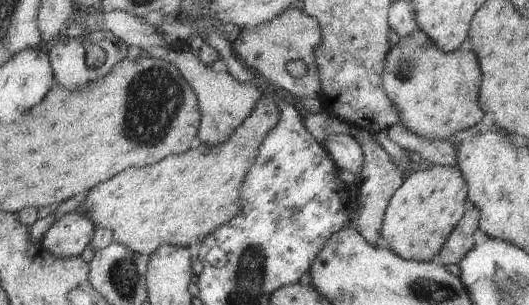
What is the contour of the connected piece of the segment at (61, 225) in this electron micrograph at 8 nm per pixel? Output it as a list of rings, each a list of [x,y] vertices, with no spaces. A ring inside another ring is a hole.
[[[76,209],[56,221],[43,242],[52,255],[74,259],[91,246],[96,230],[96,223]]]

